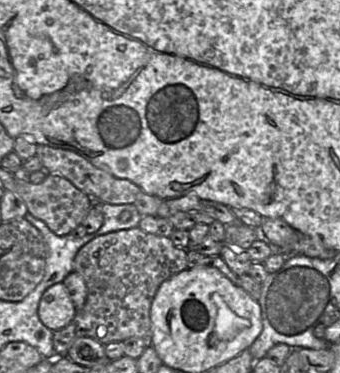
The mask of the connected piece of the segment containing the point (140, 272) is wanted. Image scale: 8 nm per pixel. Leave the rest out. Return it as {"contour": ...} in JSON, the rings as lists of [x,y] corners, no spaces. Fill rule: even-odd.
{"contour":[[[132,228],[128,230],[120,230],[112,233],[107,233],[105,235],[98,236],[84,245],[77,253],[74,259],[74,272],[78,273],[84,280],[87,287],[87,300],[84,307],[76,311],[73,320],[64,328],[53,332],[53,347],[56,352],[57,357],[66,357],[67,353],[73,344],[73,342],[81,337],[89,337],[102,345],[106,345],[112,342],[122,342],[128,338],[138,338],[142,339],[146,347],[152,346],[152,324],[150,319],[150,309],[153,298],[161,285],[162,282],[170,278],[171,276],[180,273],[181,271],[188,269],[187,263],[187,249],[176,247],[170,237],[157,236],[154,234],[147,233],[140,228]]]}

